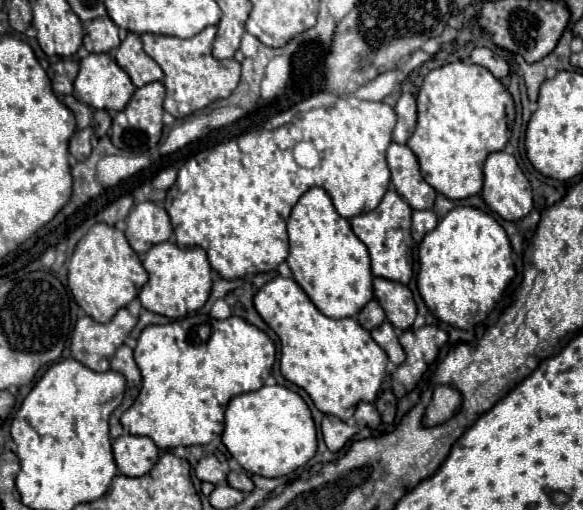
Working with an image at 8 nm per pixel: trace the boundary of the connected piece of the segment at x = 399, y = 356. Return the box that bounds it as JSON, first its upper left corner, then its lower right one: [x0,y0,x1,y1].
[371,320,405,366]

